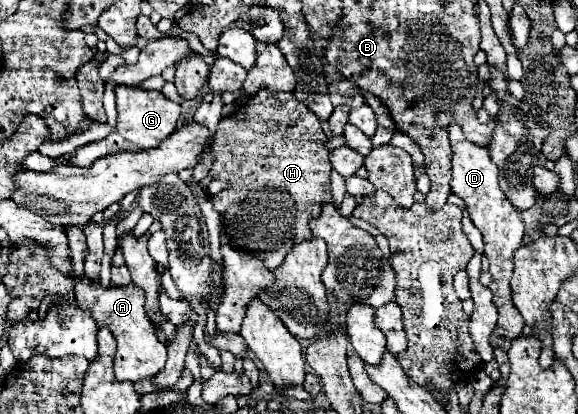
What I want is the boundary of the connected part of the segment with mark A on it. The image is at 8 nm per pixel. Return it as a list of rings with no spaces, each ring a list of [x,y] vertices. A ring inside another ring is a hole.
[[[86,274],[80,276],[80,283],[75,284],[75,301],[82,304],[82,308],[90,310],[98,326],[110,328],[118,342],[118,350],[114,356],[114,374],[118,380],[142,380],[156,376],[166,364],[166,346],[158,342],[154,334],[154,326],[144,310],[144,292],[130,284],[130,286],[100,286],[92,282]]]

